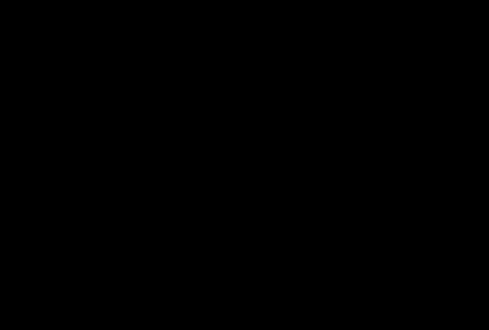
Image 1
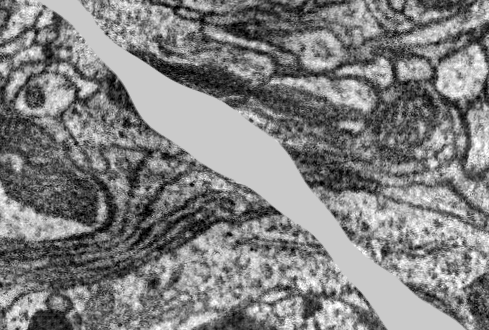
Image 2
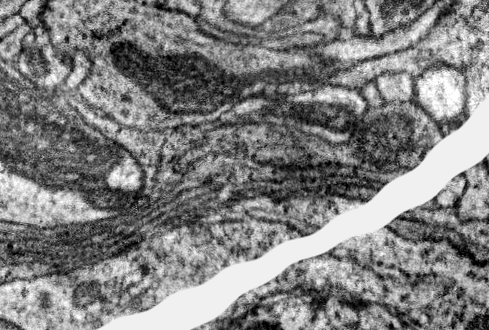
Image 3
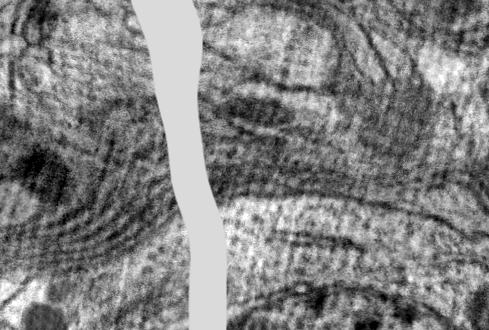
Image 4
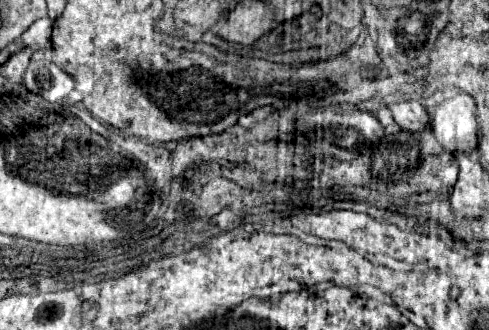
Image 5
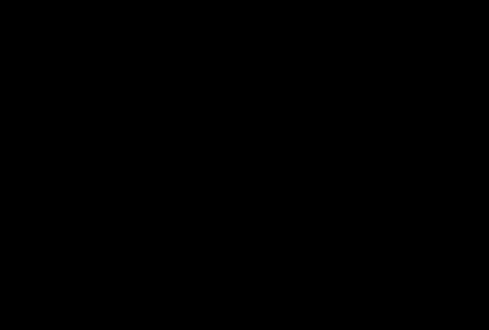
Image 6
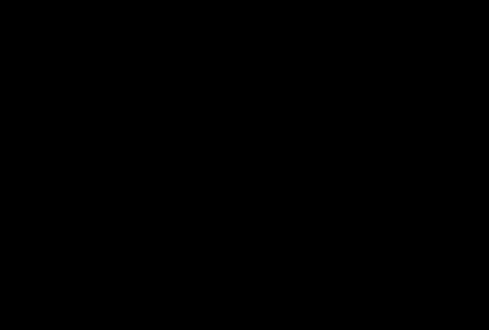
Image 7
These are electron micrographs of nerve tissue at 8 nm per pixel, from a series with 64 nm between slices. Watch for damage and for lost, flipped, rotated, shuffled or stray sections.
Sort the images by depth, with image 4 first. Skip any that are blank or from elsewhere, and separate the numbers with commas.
4, 2, 3, 5

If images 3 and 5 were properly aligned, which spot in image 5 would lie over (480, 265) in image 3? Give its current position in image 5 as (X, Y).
(474, 252)

